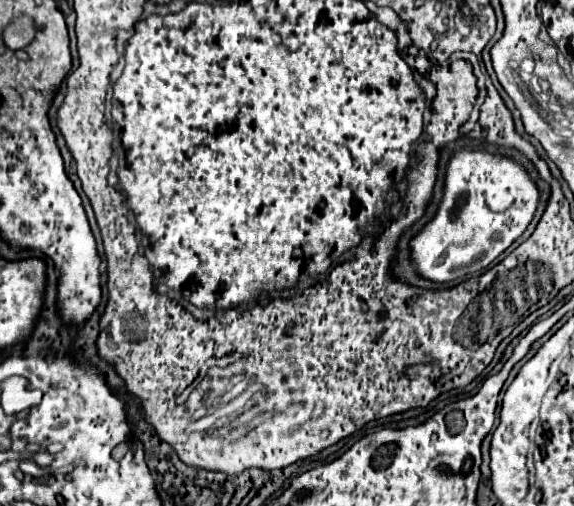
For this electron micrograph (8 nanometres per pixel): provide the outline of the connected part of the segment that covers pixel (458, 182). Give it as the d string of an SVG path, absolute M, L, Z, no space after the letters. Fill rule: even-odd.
M457 147L447 163L443 197L435 217L409 241L413 271L433 283L449 283L489 267L525 233L539 199L541 191L537 183L515 159L479 147ZM489 203L507 207L491 209Z

